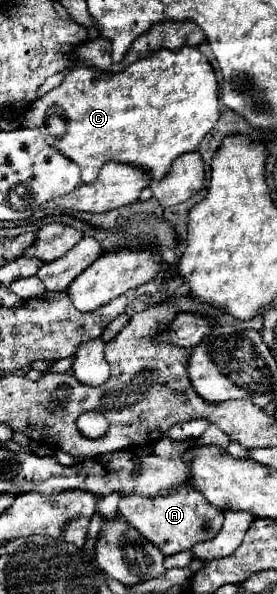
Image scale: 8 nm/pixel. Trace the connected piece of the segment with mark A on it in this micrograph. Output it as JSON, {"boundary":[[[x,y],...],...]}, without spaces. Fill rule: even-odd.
{"boundary":[[[183,487],[173,495],[163,495],[157,499],[129,495],[129,499],[119,501],[119,515],[147,541],[159,547],[163,555],[175,555],[179,551],[191,549],[195,543],[213,539],[223,523],[223,511],[209,505],[207,499],[193,487]]]}

